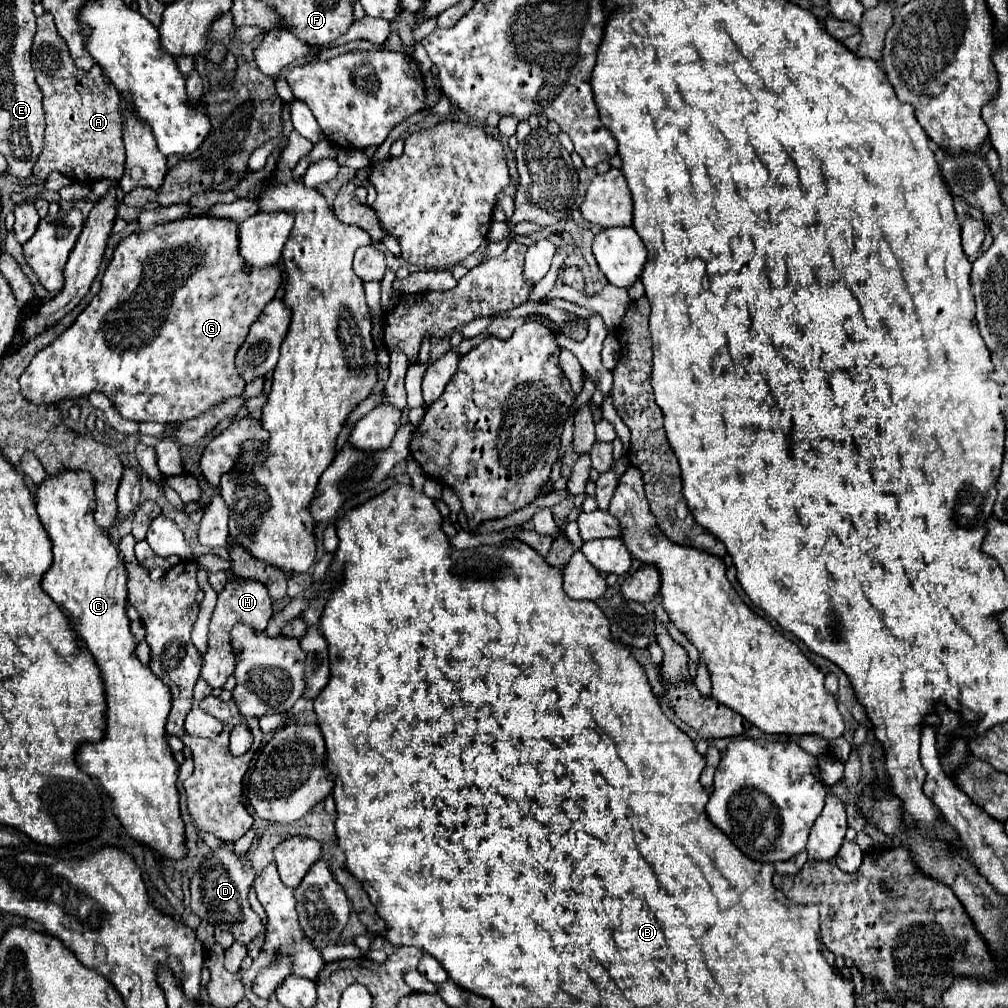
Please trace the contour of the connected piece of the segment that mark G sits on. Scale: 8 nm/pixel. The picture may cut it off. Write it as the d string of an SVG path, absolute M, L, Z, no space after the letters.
M212 216L180 218L174 222L158 224L146 232L134 232L128 238L124 238L114 248L112 262L108 264L108 268L102 276L100 294L96 294L90 300L90 304L84 308L84 312L76 318L76 322L66 332L62 332L50 346L46 346L40 354L34 356L34 360L30 362L26 372L20 376L20 388L22 388L24 398L30 400L32 404L56 404L60 400L88 396L90 392L98 390L98 392L104 392L110 398L110 402L116 406L116 410L128 420L180 424L184 420L190 420L190 418L206 412L208 408L216 406L220 400L224 400L228 396L240 396L244 392L246 382L236 370L234 356L240 350L240 346L244 344L246 334L248 334L250 326L254 324L254 320L260 316L264 306L276 296L276 290L282 286L282 270L278 264L266 266L266 268L248 266L238 252L238 244L240 244L238 242L238 224L232 220L220 220L220 218L212 218Z

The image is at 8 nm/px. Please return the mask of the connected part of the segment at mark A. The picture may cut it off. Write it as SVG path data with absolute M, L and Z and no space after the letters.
M44 12L44 16L36 18L36 24L38 32L32 44L32 66L36 72L36 82L44 94L48 126L44 132L46 146L34 166L34 176L46 180L48 174L56 170L84 184L94 184L94 180L100 178L120 180L124 172L120 92L104 76L98 64L92 72L80 72L80 68L76 68L64 38L56 32L52 14Z

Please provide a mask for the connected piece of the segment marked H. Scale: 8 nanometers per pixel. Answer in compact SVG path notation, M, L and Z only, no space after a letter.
M206 554L198 558L198 564L206 566L211 572L225 571L227 574L226 586L222 592L218 592L218 602L210 620L210 634L208 634L208 650L204 654L204 666L202 666L202 678L212 686L212 688L222 688L228 676L234 674L236 668L236 652L230 642L230 632L236 624L246 624L254 628L254 632L264 632L270 616L272 616L272 600L268 596L268 590L262 582L258 580L246 580L238 578L232 569L231 563L220 556Z

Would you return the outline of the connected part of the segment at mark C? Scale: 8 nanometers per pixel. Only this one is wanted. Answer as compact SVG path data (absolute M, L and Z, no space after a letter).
M64 470L60 474L46 476L44 482L36 490L36 502L38 502L40 522L44 524L44 530L48 532L52 540L52 552L54 552L54 562L42 578L42 588L72 620L72 624L76 624L78 636L86 642L88 650L96 658L96 664L106 684L104 686L106 704L108 704L106 734L96 744L80 746L78 756L76 756L78 766L88 776L96 778L102 784L102 788L112 796L114 814L120 818L122 826L132 838L148 842L148 846L160 852L162 856L178 860L186 854L184 822L180 818L178 790L176 790L178 762L172 756L172 750L166 740L166 730L164 730L164 720L170 712L172 698L170 698L168 686L162 680L158 680L152 674L152 670L138 660L134 652L138 642L134 634L130 632L130 620L126 616L128 572L118 550L112 546L108 532L96 526L94 522L94 512L96 512L94 478L82 470Z

